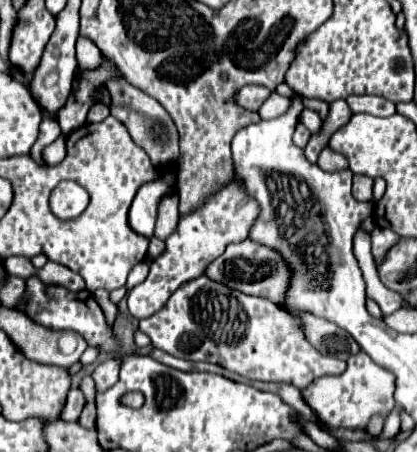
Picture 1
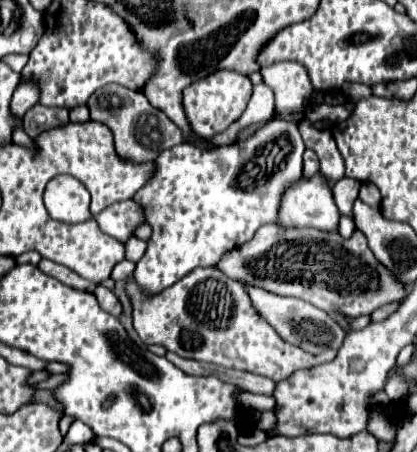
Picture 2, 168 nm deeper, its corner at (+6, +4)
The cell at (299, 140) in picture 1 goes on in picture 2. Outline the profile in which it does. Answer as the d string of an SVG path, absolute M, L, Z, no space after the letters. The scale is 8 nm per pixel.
M267 121L253 135L231 145L201 149L183 143L163 151L155 159L153 177L137 191L137 195L133 195L133 201L141 205L145 221L153 229L145 255L135 263L135 281L147 293L159 293L183 279L189 271L197 267L213 267L227 251L247 243L265 221L277 219L283 193L303 175L303 151L305 145L297 123L287 121Z

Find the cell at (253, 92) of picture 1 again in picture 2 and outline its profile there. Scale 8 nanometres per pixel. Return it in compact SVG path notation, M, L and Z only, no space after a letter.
M237 71L209 73L201 81L195 81L195 85L183 89L185 117L191 123L191 127L195 129L195 133L199 133L201 137L213 137L213 135L225 131L233 121L237 121L241 117L241 113L245 111L245 107L249 103L251 89L253 89L253 85L251 85L249 77L245 77Z

